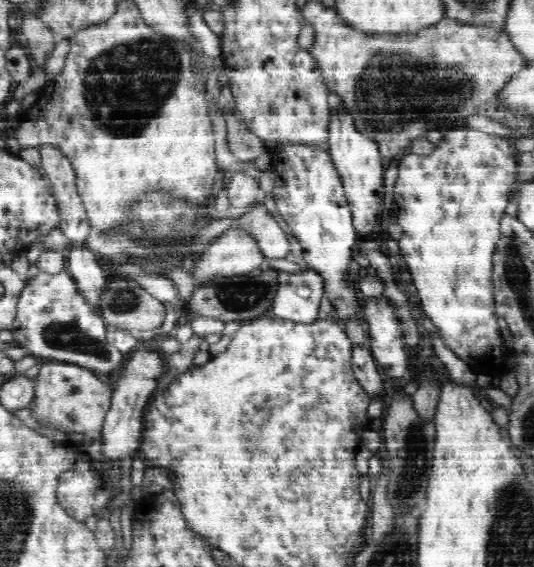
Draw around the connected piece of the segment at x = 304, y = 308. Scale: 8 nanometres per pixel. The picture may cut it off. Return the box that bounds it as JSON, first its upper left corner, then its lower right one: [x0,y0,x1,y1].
[272,268,323,324]

